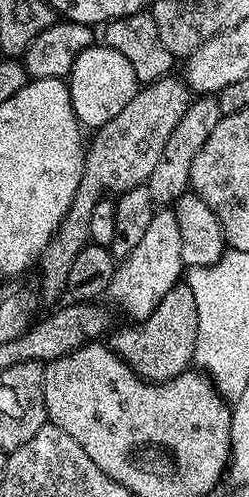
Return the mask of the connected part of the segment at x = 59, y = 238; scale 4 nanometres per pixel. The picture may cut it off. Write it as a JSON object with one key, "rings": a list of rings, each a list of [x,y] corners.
{"rings":[[[167,77],[143,86],[116,117],[93,132],[94,140],[91,143],[89,140],[84,151],[82,176],[80,185],[76,185],[76,197],[72,197],[72,205],[64,221],[60,221],[52,241],[44,248],[36,264],[36,271],[42,274],[43,300],[58,299],[64,295],[68,269],[72,269],[76,253],[80,253],[80,249],[90,242],[88,221],[92,217],[92,209],[96,209],[96,201],[111,193],[141,187],[146,184],[148,177],[152,177],[152,169],[156,169],[156,161],[160,161],[160,153],[164,153],[164,145],[168,137],[172,137],[172,129],[180,125],[180,117],[188,113],[192,102],[192,92],[185,78],[174,78]]]}

